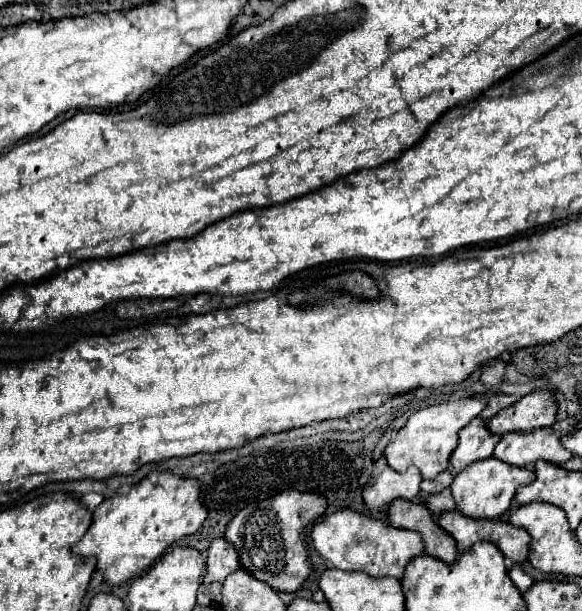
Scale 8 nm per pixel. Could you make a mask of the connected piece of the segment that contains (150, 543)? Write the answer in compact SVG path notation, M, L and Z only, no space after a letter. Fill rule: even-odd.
M153 471L143 479L143 483L137 483L135 487L131 487L131 491L127 495L107 497L93 511L93 521L91 521L93 525L87 529L83 539L71 547L71 553L81 555L81 557L95 557L97 559L95 571L101 573L109 585L123 585L123 583L131 581L133 577L143 575L157 561L157 557L161 557L163 551L167 547L171 547L175 541L179 541L185 535L195 533L201 527L201 523L205 521L205 517L207 517L207 511L199 503L197 479L185 481L183 477L177 477L167 471L165 473Z

